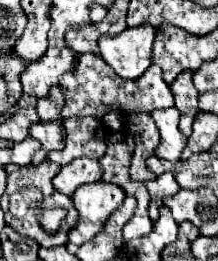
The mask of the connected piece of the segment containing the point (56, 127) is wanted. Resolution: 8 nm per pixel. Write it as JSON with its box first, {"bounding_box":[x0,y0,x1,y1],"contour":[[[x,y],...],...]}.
{"bounding_box":[30,120,64,166],"contour":[[[56,120],[56,122],[38,122],[38,124],[30,126],[30,136],[34,136],[42,144],[42,148],[32,158],[34,166],[38,166],[50,150],[62,150],[64,130],[62,130],[60,120]]]}

